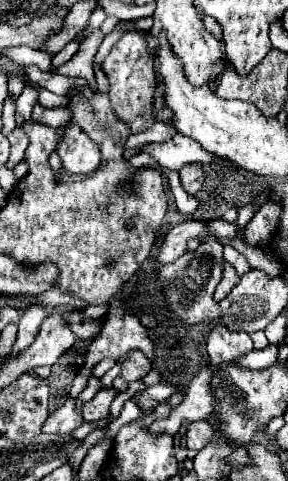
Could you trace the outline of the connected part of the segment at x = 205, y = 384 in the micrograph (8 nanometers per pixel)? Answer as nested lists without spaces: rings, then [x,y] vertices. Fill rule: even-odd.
[[[203,367],[201,373],[191,381],[189,391],[179,407],[175,407],[168,418],[157,419],[149,426],[155,433],[166,432],[176,435],[185,419],[189,421],[217,420],[216,399],[213,397],[211,387],[211,371],[209,367]]]

